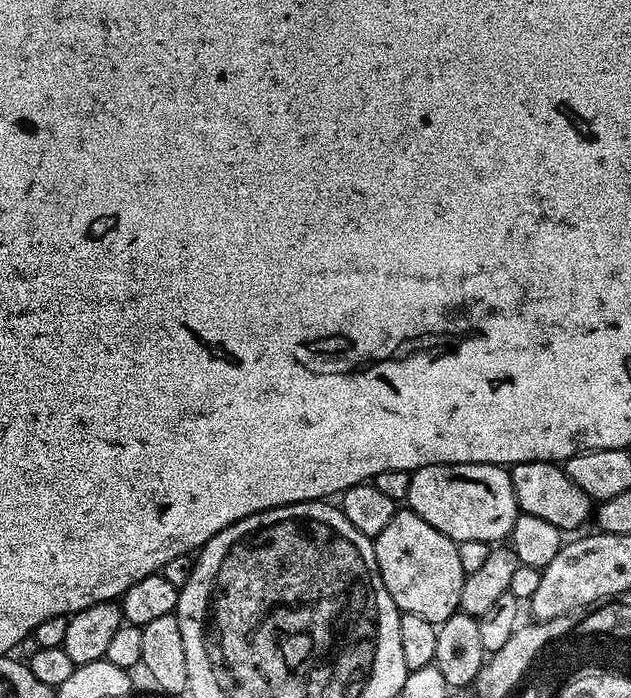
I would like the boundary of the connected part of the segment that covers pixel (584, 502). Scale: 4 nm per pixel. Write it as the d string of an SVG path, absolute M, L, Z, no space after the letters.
M535 460L525 464L514 464L511 465L510 475L516 495L516 507L521 513L534 514L534 518L542 518L565 533L575 533L580 530L575 528L582 527L587 520L589 523L594 512L593 501L589 500L588 495L582 490L578 490L574 482L570 482L559 463Z

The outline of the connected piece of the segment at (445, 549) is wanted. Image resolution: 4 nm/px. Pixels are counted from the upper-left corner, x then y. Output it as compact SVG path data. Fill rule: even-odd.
M397 510L394 518L374 537L382 582L401 612L418 614L434 625L445 624L460 607L466 573L458 558L457 541L434 530L430 522L411 510Z

